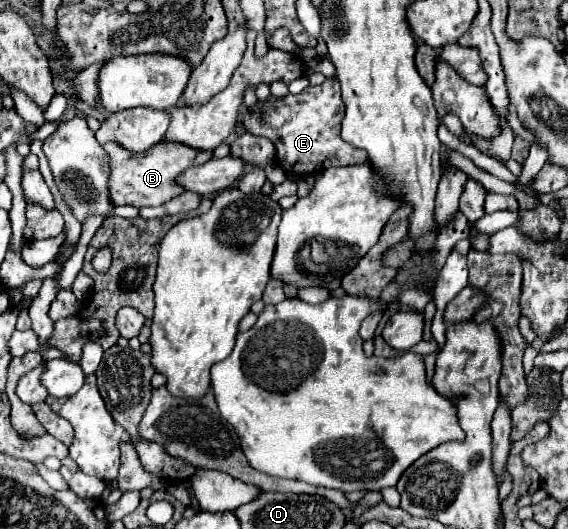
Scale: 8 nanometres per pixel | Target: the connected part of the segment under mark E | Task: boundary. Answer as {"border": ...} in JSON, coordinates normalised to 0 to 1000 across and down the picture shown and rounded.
{"border":[[[576,147],[562,163],[544,163],[526,178],[505,178],[502,185],[474,185],[435,212],[428,238],[449,257],[470,257],[488,276],[488,306],[498,321],[516,329],[551,329],[583,314],[618,314],[646,302],[643,284],[600,261],[600,223],[607,200],[597,178],[593,147]]]}

